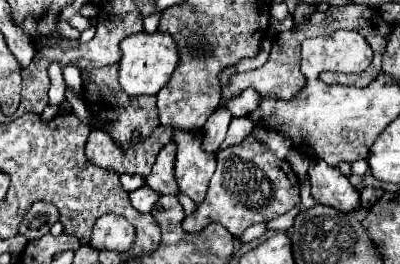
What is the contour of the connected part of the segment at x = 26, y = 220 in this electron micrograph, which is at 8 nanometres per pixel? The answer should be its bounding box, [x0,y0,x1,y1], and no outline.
[19,201,59,241]

